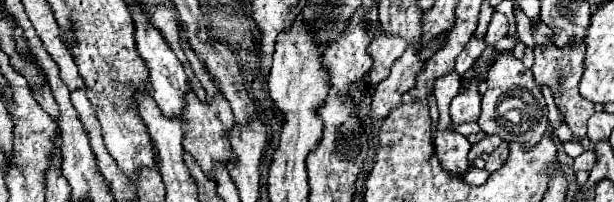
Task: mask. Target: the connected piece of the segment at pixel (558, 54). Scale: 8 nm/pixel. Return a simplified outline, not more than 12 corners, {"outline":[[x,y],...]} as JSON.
{"outline":[[533,28],[537,84],[553,90],[575,140],[563,148],[583,152],[593,102],[581,98],[585,44],[553,48],[549,28]]}

